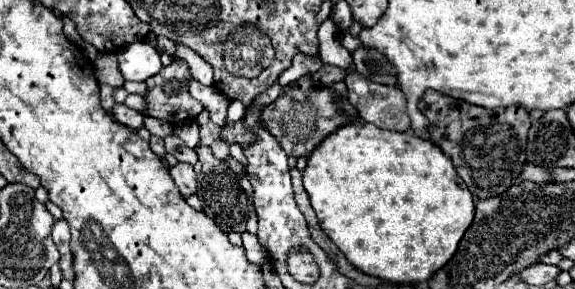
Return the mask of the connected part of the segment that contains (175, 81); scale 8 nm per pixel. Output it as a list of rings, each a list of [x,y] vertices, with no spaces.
[[[173,60],[157,76],[149,78],[145,82],[147,94],[143,96],[147,104],[145,114],[169,122],[171,126],[197,118],[203,112],[203,104],[185,90],[185,78],[189,78],[185,60]]]

